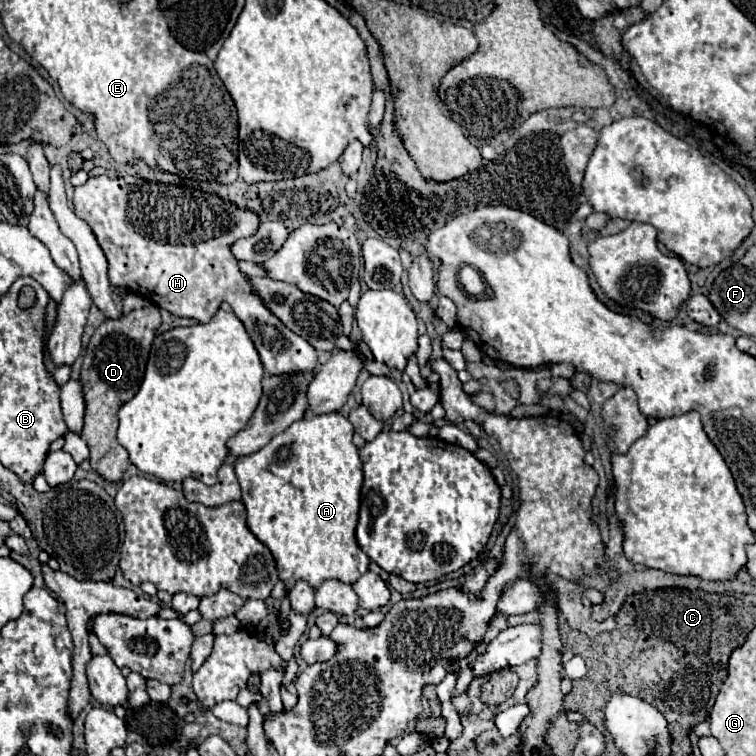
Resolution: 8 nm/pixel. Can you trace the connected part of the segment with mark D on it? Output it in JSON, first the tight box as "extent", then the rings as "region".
{"extent":[82,305,162,481],"region":[[[156,305],[134,309],[130,315],[122,319],[106,319],[92,335],[84,365],[82,365],[82,387],[84,387],[84,401],[86,401],[86,415],[84,415],[84,431],[82,439],[90,447],[90,465],[96,469],[106,481],[120,481],[124,471],[128,469],[128,453],[116,441],[118,429],[118,409],[122,403],[130,401],[144,379],[146,361],[150,353],[150,345],[156,337],[158,327],[162,325],[160,309]]]}

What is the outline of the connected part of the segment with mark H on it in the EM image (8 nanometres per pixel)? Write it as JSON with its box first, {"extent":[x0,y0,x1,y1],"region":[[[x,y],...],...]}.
{"extent":[74,175,318,375],"region":[[[136,175],[124,177],[90,177],[84,185],[74,191],[74,213],[84,219],[94,231],[98,245],[102,247],[108,259],[108,277],[116,287],[126,287],[144,299],[156,303],[160,309],[170,311],[178,317],[190,317],[198,323],[208,323],[222,301],[228,301],[236,313],[236,317],[244,323],[254,347],[262,359],[266,373],[282,375],[294,371],[314,371],[318,367],[316,351],[310,343],[306,343],[300,335],[290,331],[272,311],[254,295],[254,287],[250,287],[248,275],[244,275],[238,267],[236,257],[232,255],[232,245],[238,239],[252,237],[260,227],[258,213],[250,209],[242,209],[228,199],[222,199],[214,193],[206,193],[202,189],[188,189],[182,185],[170,183],[152,183]]]}

